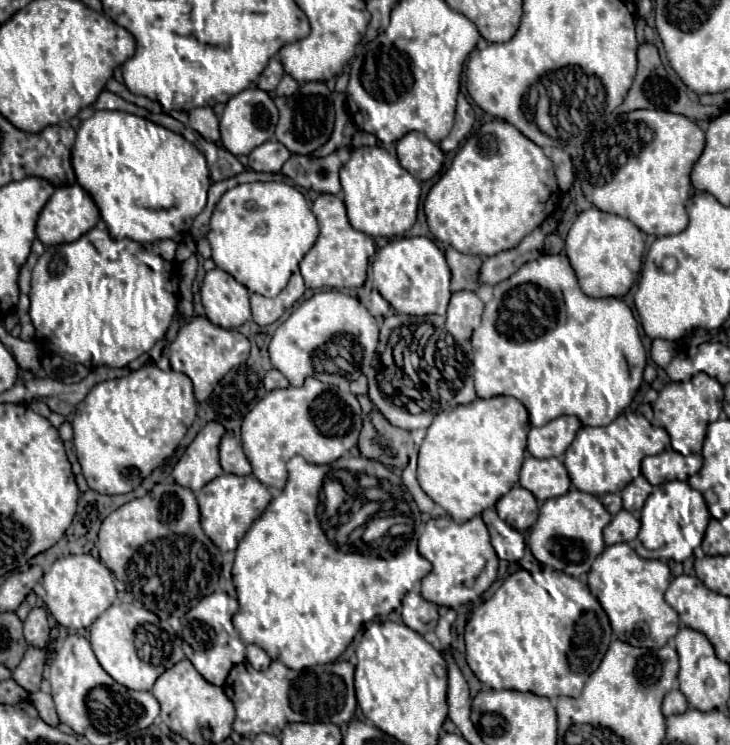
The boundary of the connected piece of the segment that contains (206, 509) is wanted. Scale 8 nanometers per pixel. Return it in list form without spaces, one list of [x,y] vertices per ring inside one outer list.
[[[224,473],[214,481],[210,481],[208,485],[204,485],[196,493],[196,499],[200,505],[200,519],[204,533],[214,541],[214,545],[218,545],[218,549],[222,549],[222,553],[228,553],[236,549],[238,541],[244,537],[250,525],[264,513],[264,509],[272,499],[272,493],[254,475],[238,477]]]

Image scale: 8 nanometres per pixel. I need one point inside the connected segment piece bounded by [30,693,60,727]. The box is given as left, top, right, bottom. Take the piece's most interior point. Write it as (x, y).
(43, 702)

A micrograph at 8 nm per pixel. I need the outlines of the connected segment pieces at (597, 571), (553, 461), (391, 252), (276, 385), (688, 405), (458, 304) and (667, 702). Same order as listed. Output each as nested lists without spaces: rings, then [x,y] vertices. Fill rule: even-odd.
[[[628,543],[606,547],[588,571],[588,587],[598,597],[602,609],[610,619],[614,635],[636,647],[660,649],[678,633],[678,613],[664,601],[670,585],[670,569],[662,561],[642,559]],[[636,623],[646,623],[648,633],[636,635]]]
[[[526,457],[520,471],[520,485],[528,489],[536,499],[546,501],[550,497],[564,495],[570,489],[570,477],[564,463],[556,457]]]
[[[402,237],[382,247],[372,263],[374,285],[380,295],[406,315],[440,313],[450,295],[450,269],[444,253],[428,237]]]
[[[270,369],[270,371],[266,373],[266,377],[264,377],[264,387],[266,387],[268,391],[284,389],[284,387],[288,387],[288,385],[290,385],[288,379],[286,379],[280,371],[276,371],[276,369]]]
[[[668,383],[658,393],[658,399],[654,401],[654,425],[666,429],[670,435],[670,443],[674,451],[682,455],[700,453],[702,443],[706,437],[708,427],[708,403],[706,397],[694,389],[692,383]]]
[[[456,291],[452,293],[446,312],[446,331],[454,341],[470,351],[470,335],[480,325],[484,303],[474,291]]]
[[[674,689],[674,691],[670,691],[666,697],[664,697],[664,701],[662,701],[662,713],[668,717],[668,715],[674,715],[674,713],[684,713],[688,709],[688,701],[686,701],[686,697],[678,691],[678,689]]]

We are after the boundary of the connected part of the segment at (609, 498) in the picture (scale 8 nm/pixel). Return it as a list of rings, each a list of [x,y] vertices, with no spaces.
[[[604,495],[604,497],[600,497],[600,501],[604,503],[604,507],[608,509],[610,515],[616,515],[616,513],[622,509],[622,499],[620,499],[620,495]]]

